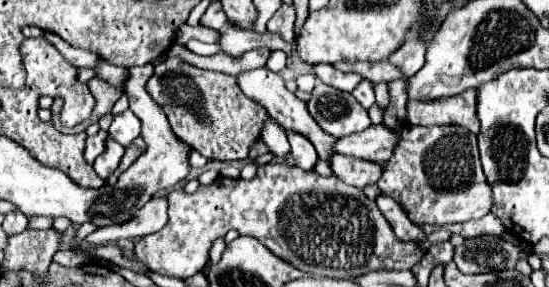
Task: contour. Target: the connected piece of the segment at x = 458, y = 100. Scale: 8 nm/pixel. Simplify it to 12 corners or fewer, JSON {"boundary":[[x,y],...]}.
{"boundary":[[478,93],[432,103],[408,101],[412,125],[462,125],[480,131]]}

